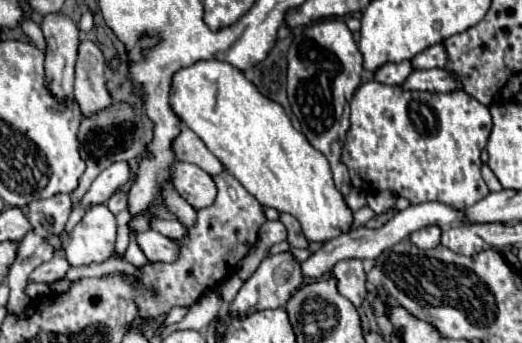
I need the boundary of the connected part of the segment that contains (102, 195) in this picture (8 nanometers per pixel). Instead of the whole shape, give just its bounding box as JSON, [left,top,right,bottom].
[80,162,130,206]

